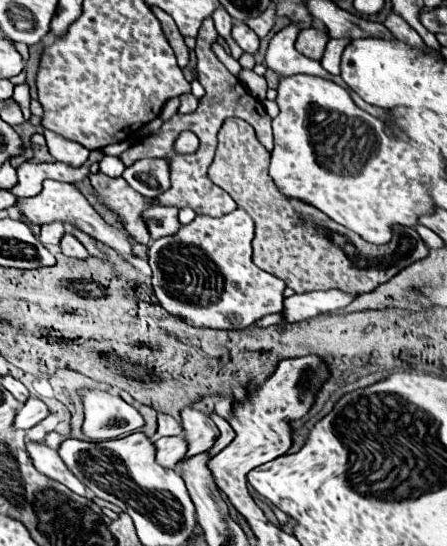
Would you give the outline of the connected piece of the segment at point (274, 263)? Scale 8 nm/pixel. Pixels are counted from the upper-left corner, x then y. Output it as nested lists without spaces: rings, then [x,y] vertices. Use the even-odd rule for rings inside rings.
[[[227,119],[219,131],[219,145],[217,145],[215,159],[213,159],[207,175],[211,177],[211,181],[217,187],[221,187],[225,193],[231,195],[231,199],[237,203],[239,209],[243,209],[251,215],[251,219],[255,223],[253,263],[259,269],[279,277],[295,293],[329,291],[329,289],[339,289],[353,297],[361,295],[361,293],[371,293],[381,283],[387,283],[391,277],[395,277],[399,271],[403,271],[411,263],[427,257],[429,251],[427,251],[425,243],[421,241],[417,231],[411,227],[395,227],[391,243],[371,245],[371,243],[363,241],[357,233],[351,233],[343,225],[337,225],[331,219],[327,219],[327,215],[323,215],[315,207],[311,207],[307,203],[299,203],[297,199],[287,199],[287,197],[279,195],[279,191],[275,189],[275,183],[267,175],[269,159],[271,159],[269,151],[265,151],[265,147],[257,141],[255,131],[249,123],[245,123],[241,119]]]

